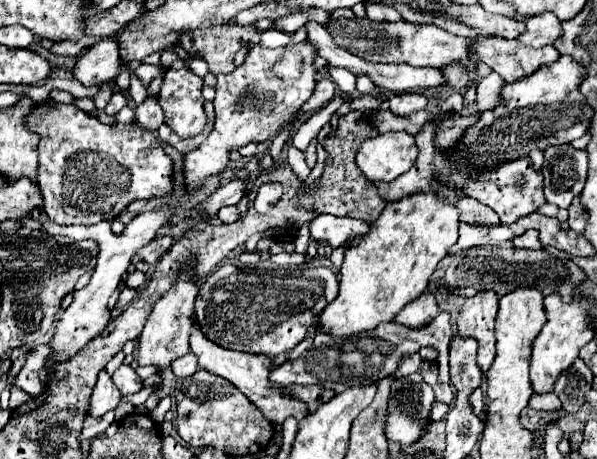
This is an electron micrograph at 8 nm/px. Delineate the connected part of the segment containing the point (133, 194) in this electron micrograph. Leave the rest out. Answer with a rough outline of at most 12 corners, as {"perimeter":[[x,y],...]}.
{"perimeter":[[37,104],[51,222],[113,220],[173,194],[173,160],[137,124]]}

